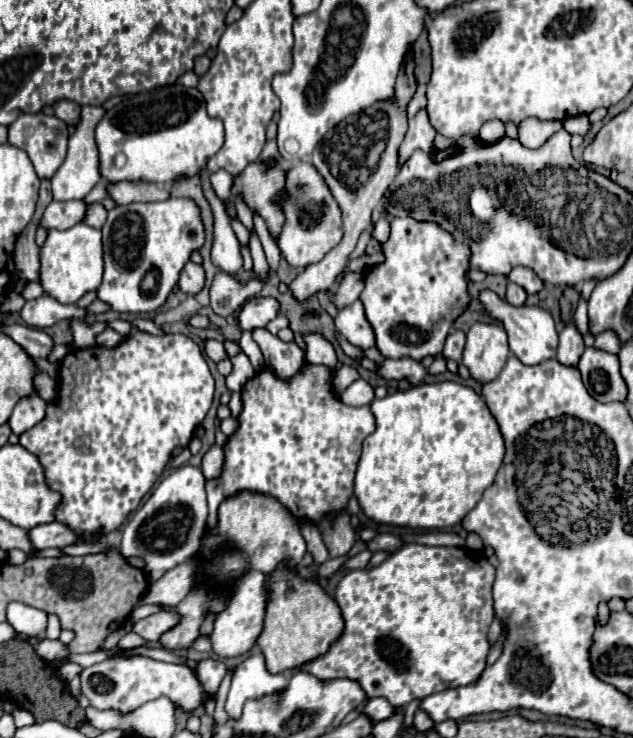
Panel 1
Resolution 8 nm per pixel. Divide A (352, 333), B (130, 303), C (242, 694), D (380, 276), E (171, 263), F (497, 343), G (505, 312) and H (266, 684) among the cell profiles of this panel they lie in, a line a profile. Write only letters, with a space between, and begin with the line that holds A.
A
B E
C H
D
F
G

